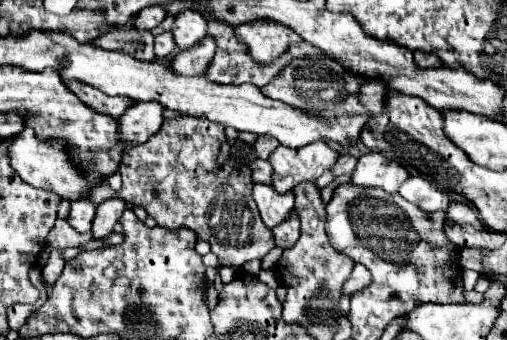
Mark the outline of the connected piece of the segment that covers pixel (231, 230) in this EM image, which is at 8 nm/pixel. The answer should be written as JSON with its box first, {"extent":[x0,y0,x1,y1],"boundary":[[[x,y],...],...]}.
{"extent":[114,117,274,267],"boundary":[[[206,117],[166,119],[162,129],[154,137],[150,137],[146,145],[128,145],[124,149],[124,157],[120,163],[122,189],[114,191],[114,197],[144,207],[146,213],[154,217],[160,227],[192,229],[198,239],[210,243],[212,253],[218,257],[218,265],[240,267],[250,259],[262,259],[274,247],[274,237],[272,231],[264,227],[254,205],[254,197],[250,193],[254,181],[250,181],[250,173],[246,173],[246,169],[238,169],[232,159],[228,159],[222,167],[216,163],[224,141],[224,127],[214,121],[206,121]]]}

